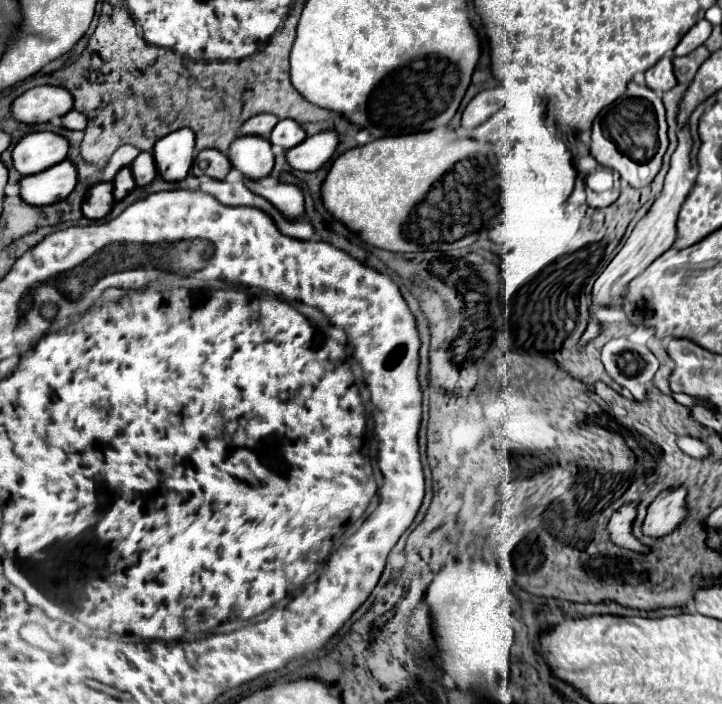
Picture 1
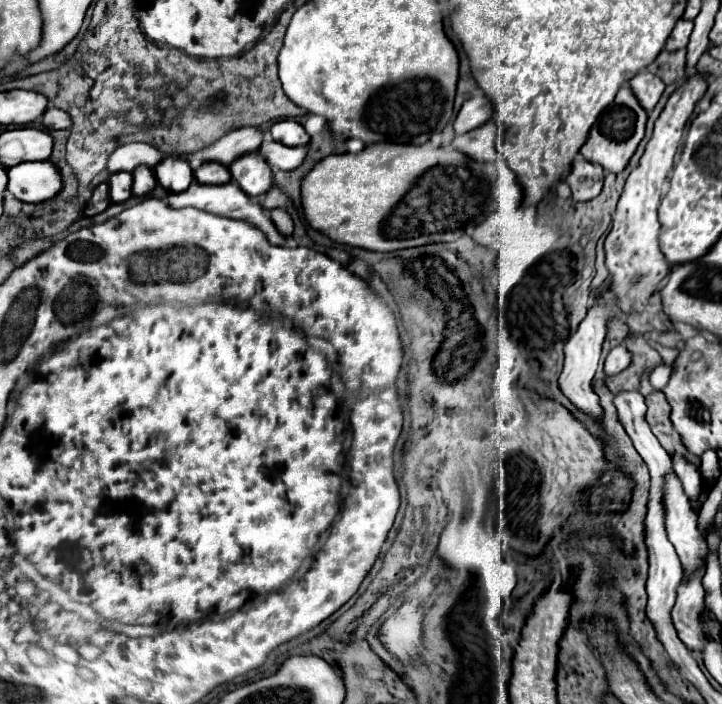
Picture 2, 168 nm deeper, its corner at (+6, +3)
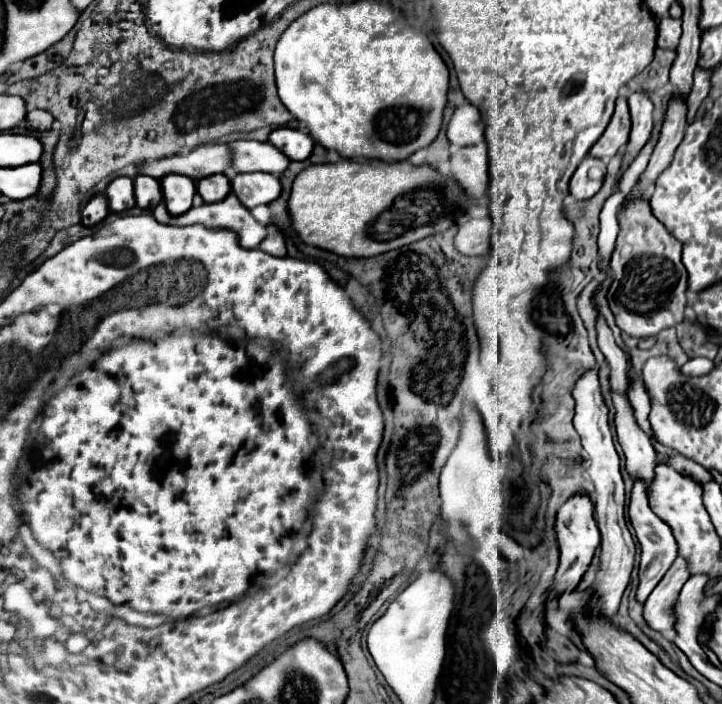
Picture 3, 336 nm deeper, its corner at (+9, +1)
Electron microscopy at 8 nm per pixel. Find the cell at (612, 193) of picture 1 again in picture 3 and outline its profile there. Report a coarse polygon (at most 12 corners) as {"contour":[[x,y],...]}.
{"contour":[[587,155],[569,181],[577,201],[601,189],[605,163]]}

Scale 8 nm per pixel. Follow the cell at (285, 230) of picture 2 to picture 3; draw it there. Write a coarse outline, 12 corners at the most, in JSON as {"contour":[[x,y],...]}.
{"contour":[[279,231],[263,239],[259,247],[285,257],[285,239]]}

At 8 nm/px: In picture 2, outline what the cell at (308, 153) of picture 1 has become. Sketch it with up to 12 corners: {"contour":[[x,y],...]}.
{"contour":[[266,137],[258,149],[272,171],[292,171],[306,147],[286,147]]}

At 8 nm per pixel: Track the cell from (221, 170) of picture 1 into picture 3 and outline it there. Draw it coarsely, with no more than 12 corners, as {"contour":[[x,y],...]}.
{"contour":[[225,175],[199,179],[197,193],[205,203],[215,203],[231,191]]}

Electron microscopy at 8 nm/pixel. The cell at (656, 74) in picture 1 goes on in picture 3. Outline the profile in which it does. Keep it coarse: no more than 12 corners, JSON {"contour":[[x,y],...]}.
{"contour":[[645,91],[629,95],[631,137],[625,167],[653,129],[653,101]]}

